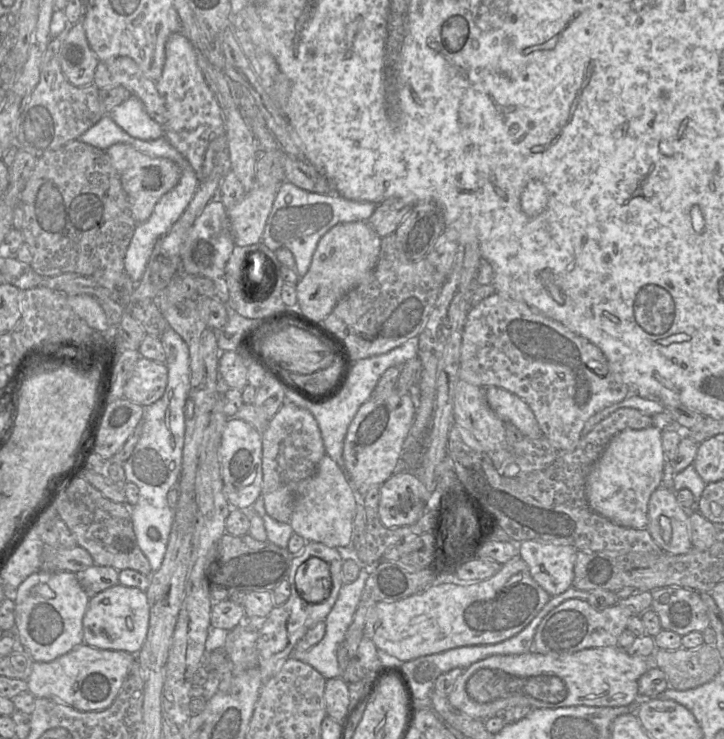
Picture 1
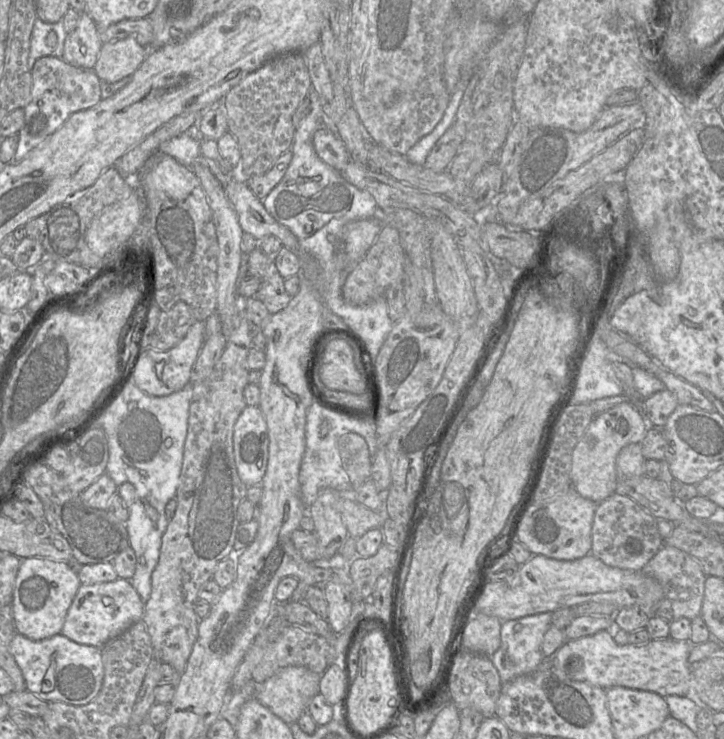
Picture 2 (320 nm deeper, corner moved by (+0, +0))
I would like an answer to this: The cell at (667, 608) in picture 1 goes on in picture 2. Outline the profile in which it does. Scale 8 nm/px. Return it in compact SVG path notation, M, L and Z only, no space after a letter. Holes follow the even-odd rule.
M664 545L642 568L641 573L646 577L656 579L663 588L664 596L658 604L652 607L652 617L671 623L683 617L693 620L701 615L707 576L692 556L675 547Z

